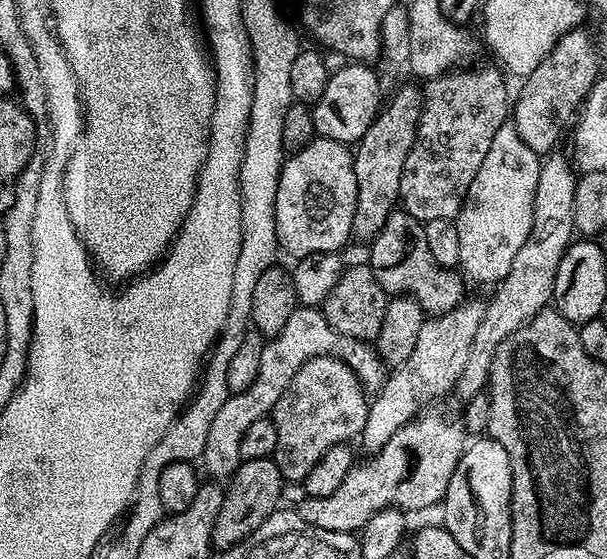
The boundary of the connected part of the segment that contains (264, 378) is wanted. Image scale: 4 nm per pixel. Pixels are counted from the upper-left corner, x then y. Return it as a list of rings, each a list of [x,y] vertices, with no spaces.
[[[296,309],[292,316],[288,316],[288,324],[284,324],[282,331],[263,345],[260,372],[256,372],[256,380],[252,380],[252,385],[244,392],[231,394],[224,400],[220,412],[216,412],[216,420],[212,420],[208,431],[208,441],[204,443],[204,452],[200,459],[200,466],[203,466],[201,469],[206,469],[210,473],[209,477],[214,480],[233,479],[238,465],[243,461],[240,456],[240,439],[244,437],[245,430],[252,425],[252,420],[260,420],[271,413],[282,394],[291,387],[293,377],[306,361],[326,355],[333,355],[345,361],[366,392],[381,390],[388,377],[387,367],[378,357],[378,351],[373,345],[336,333],[325,320],[321,309]]]

